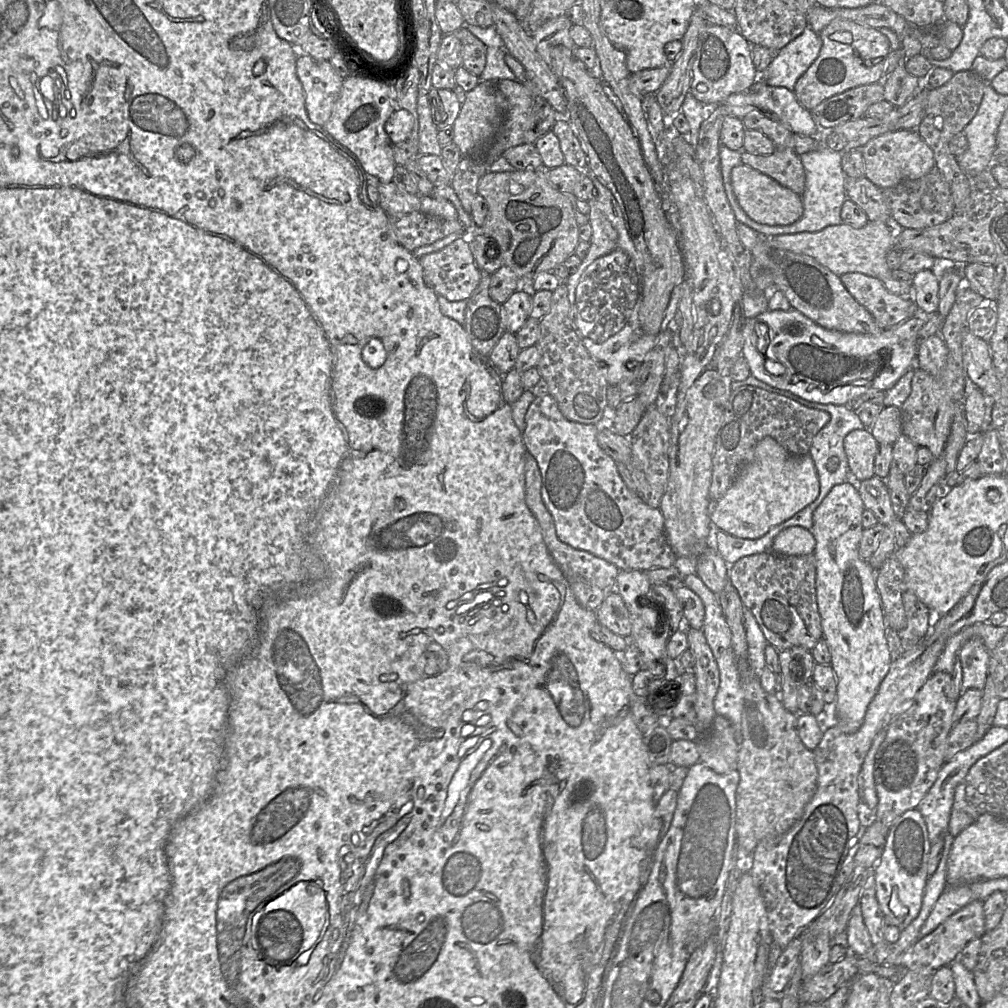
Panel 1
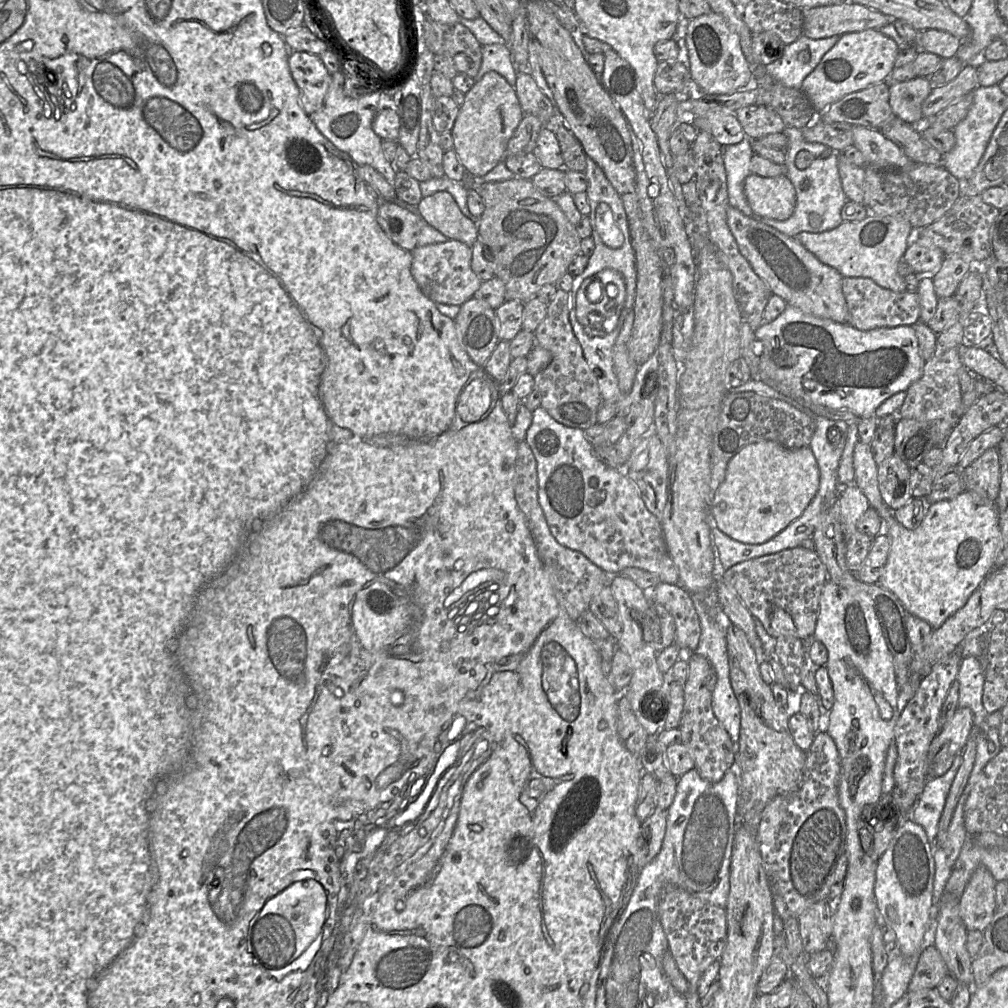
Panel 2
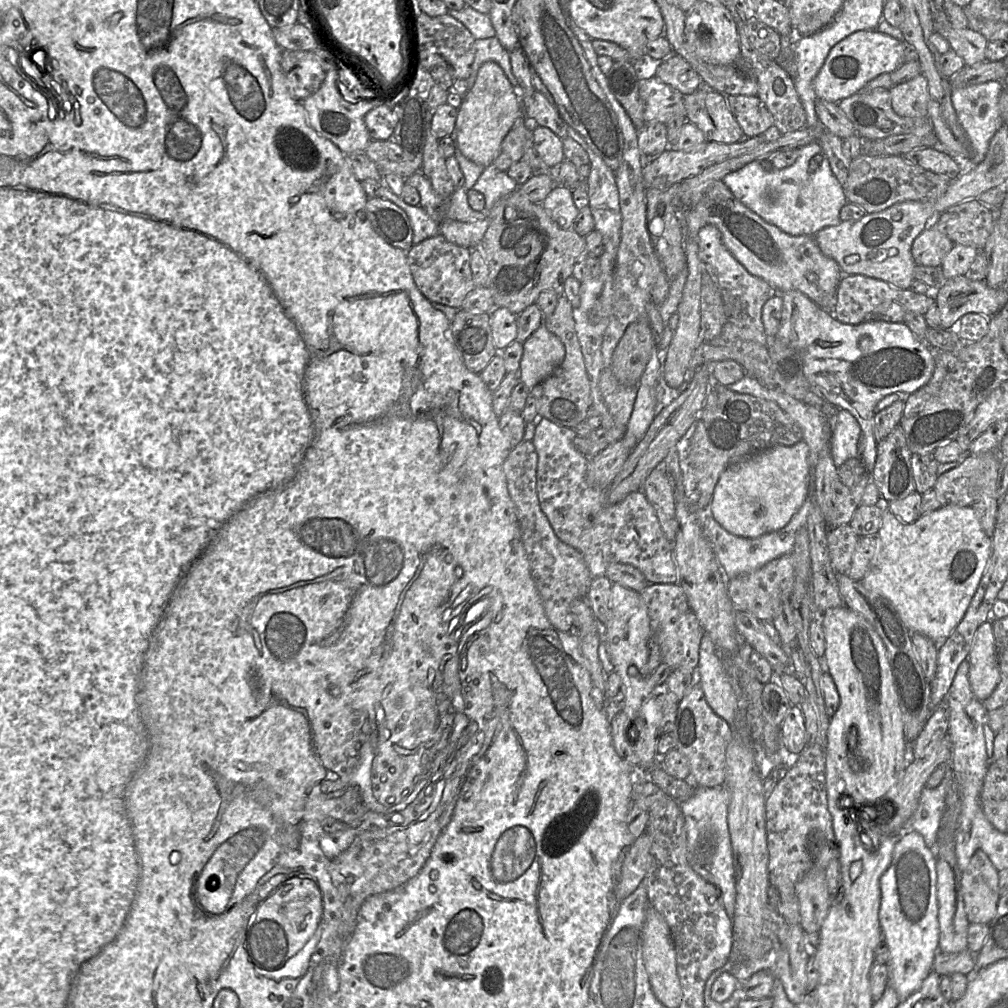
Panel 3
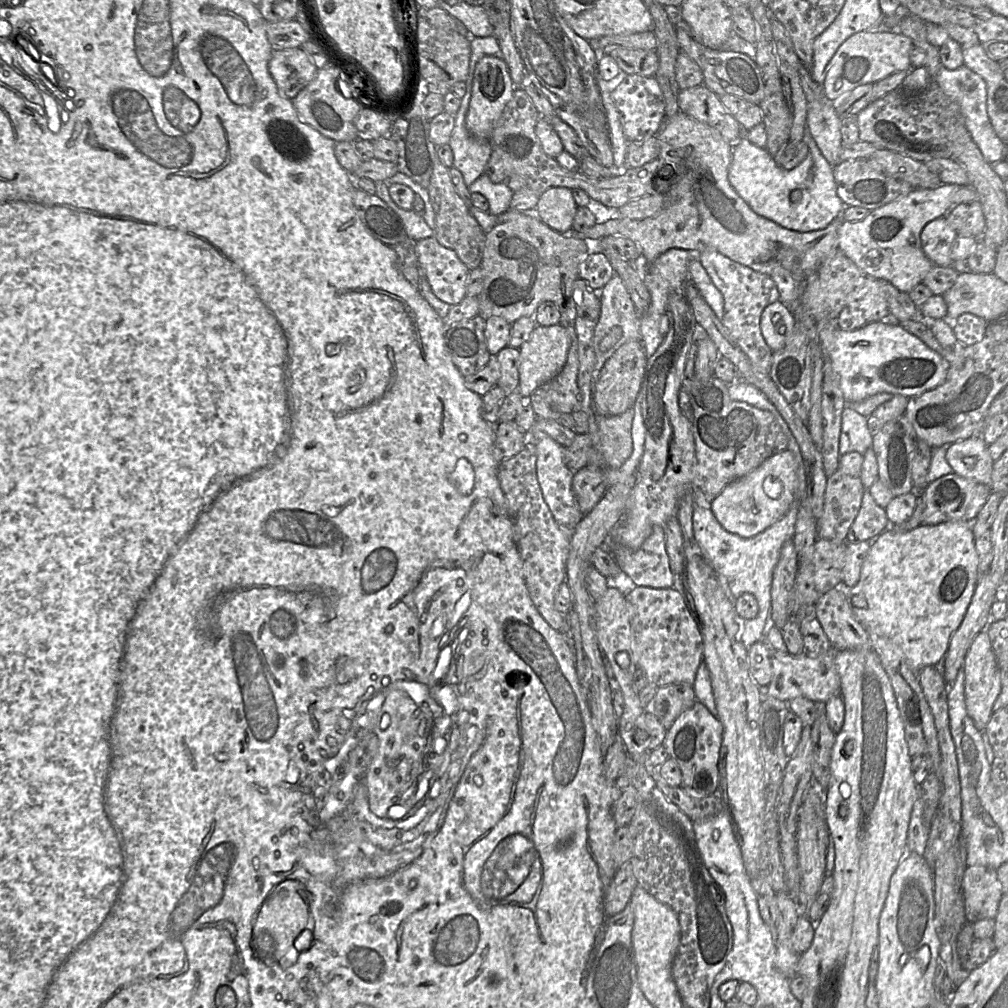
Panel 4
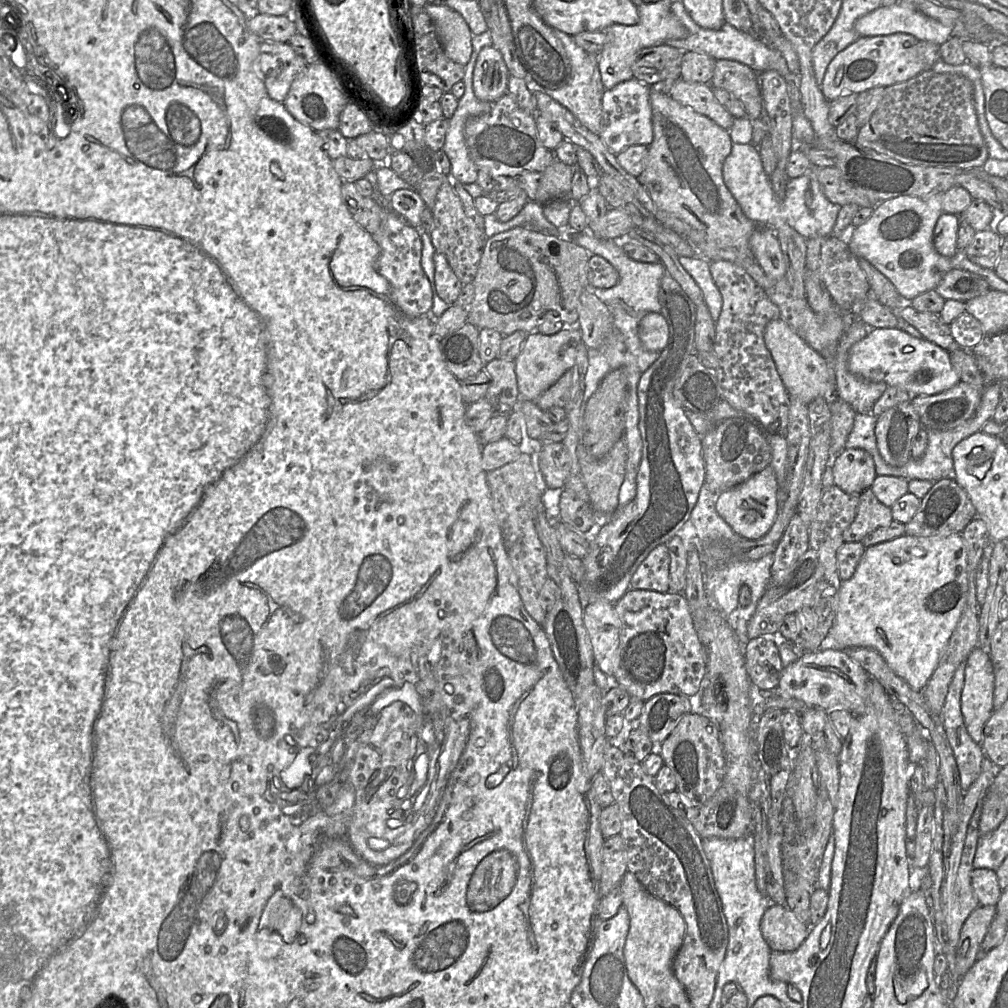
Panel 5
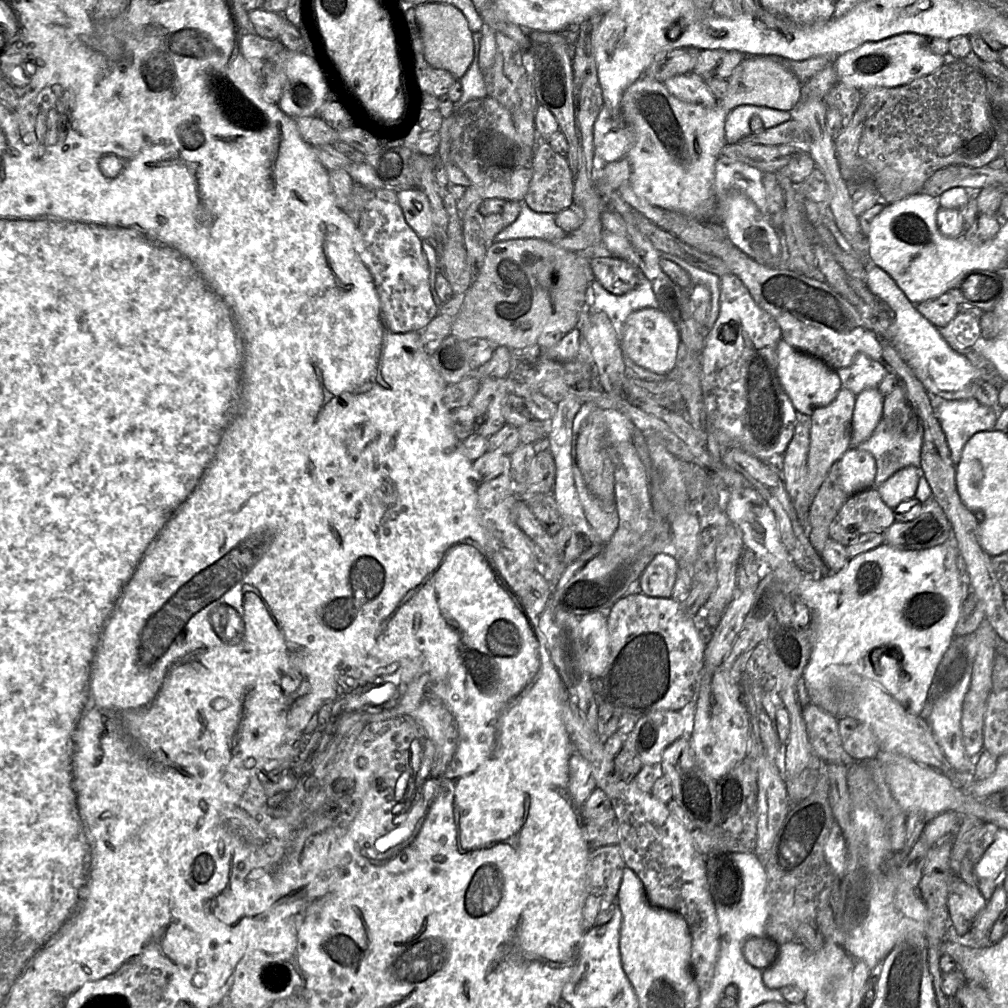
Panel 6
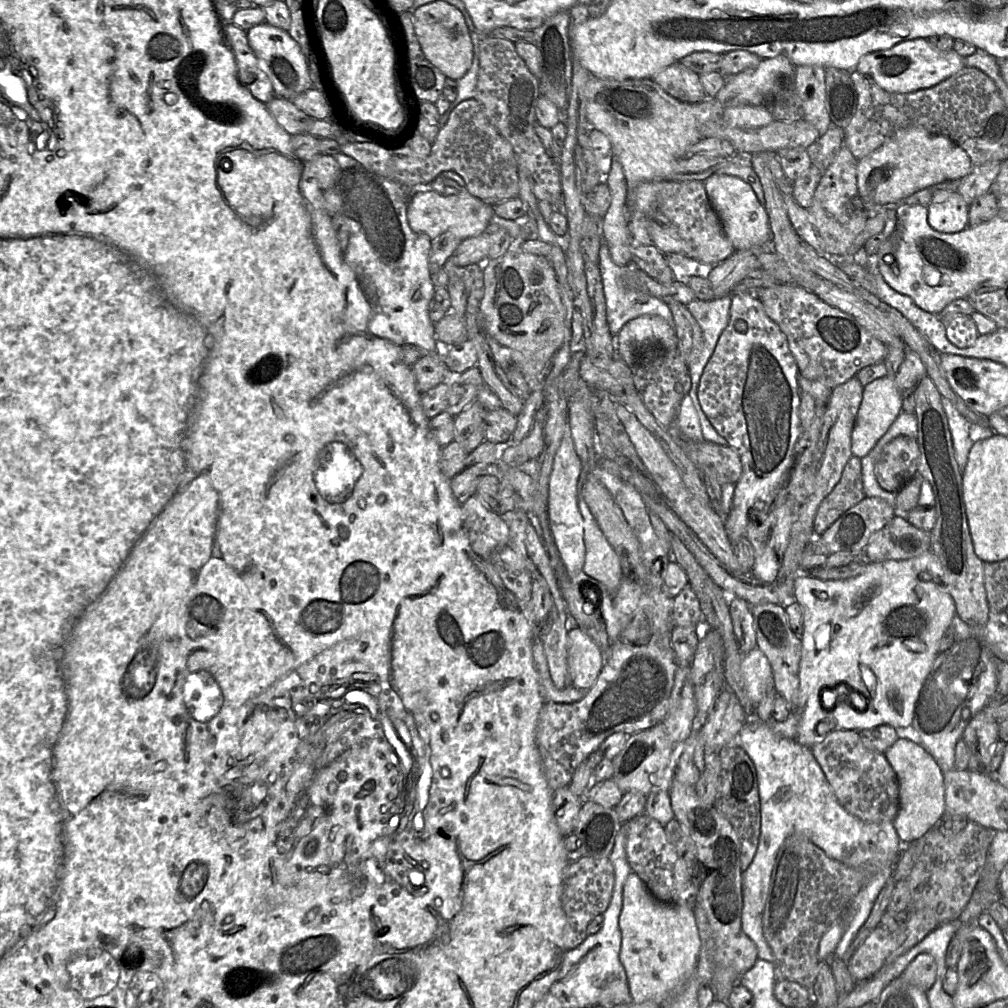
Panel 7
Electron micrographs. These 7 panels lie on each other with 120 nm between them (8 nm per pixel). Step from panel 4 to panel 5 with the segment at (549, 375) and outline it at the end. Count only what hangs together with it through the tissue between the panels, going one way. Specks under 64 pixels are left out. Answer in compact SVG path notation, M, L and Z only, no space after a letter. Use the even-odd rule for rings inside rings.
M562 329L553 335L544 335L537 331L529 333L514 360L520 398L536 401L547 388L572 369L577 347L581 342L579 329Z

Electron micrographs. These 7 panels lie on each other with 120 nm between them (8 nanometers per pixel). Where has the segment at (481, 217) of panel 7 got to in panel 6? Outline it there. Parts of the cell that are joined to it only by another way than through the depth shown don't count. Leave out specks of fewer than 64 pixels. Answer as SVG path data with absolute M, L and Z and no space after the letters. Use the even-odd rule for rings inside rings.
M408 189L397 192L399 205L408 225L422 240L434 233L429 199L421 189Z

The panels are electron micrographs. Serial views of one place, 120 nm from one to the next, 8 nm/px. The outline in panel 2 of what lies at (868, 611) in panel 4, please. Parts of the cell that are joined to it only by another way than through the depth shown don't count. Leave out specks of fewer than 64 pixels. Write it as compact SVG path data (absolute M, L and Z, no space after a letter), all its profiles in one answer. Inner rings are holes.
M858 441L853 452L853 484L865 494L870 506L875 508L881 519L886 522L890 539L888 559L883 573L875 584L895 594L908 613L925 620L932 629L937 629L967 602L969 596L993 569L1001 542L996 504L977 502L971 492L965 490L953 499L931 504L920 526L909 530L898 522L895 510L883 500L878 489L877 467L870 444Z

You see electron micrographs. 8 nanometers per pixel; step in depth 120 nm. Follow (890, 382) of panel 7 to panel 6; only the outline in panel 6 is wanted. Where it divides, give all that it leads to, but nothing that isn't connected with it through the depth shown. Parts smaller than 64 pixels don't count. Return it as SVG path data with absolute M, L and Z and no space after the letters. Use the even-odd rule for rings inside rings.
M869 388L856 396L852 416L851 447L858 447L873 434L882 419L884 396Z

